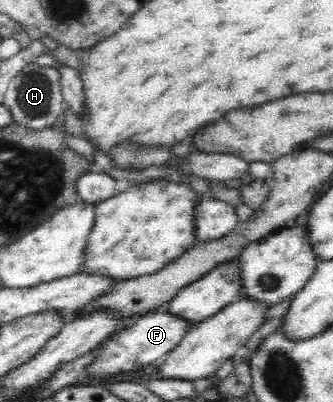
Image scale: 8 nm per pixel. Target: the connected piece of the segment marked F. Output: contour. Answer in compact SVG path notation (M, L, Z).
M162 308L153 310L153 312L137 318L131 327L112 333L112 338L106 343L104 352L100 353L87 371L91 376L97 376L98 380L105 380L109 376L115 376L116 373L141 370L144 366L157 363L173 353L191 327L188 320L178 318L167 310Z

